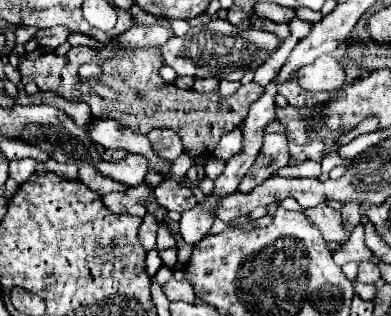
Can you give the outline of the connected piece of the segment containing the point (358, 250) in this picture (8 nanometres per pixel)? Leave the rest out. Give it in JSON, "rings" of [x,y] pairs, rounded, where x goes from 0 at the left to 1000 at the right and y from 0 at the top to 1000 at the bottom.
{"rings":[[[916,712],[905,737],[895,744],[895,763],[885,763],[864,794],[849,801],[859,839],[885,839],[890,826],[921,826],[921,820],[951,820],[957,801],[931,769],[931,718]]]}

